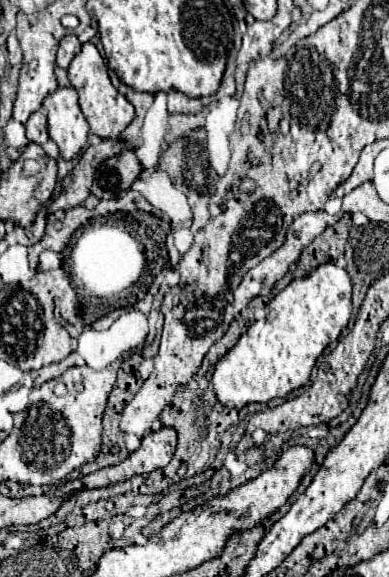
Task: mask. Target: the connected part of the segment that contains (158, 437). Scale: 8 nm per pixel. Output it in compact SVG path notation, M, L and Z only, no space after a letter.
M161 428L143 438L139 450L131 452L127 460L117 466L101 468L89 476L83 476L85 488L103 488L123 480L129 480L137 474L149 474L157 468L165 468L175 452L177 432L173 428Z

